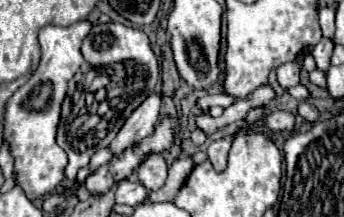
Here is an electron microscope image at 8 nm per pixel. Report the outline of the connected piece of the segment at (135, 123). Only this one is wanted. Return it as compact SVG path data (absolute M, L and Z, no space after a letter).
M152 93L132 111L132 115L126 119L116 139L110 143L110 149L114 155L124 151L128 145L152 135L160 115L160 103L162 103L162 93Z

